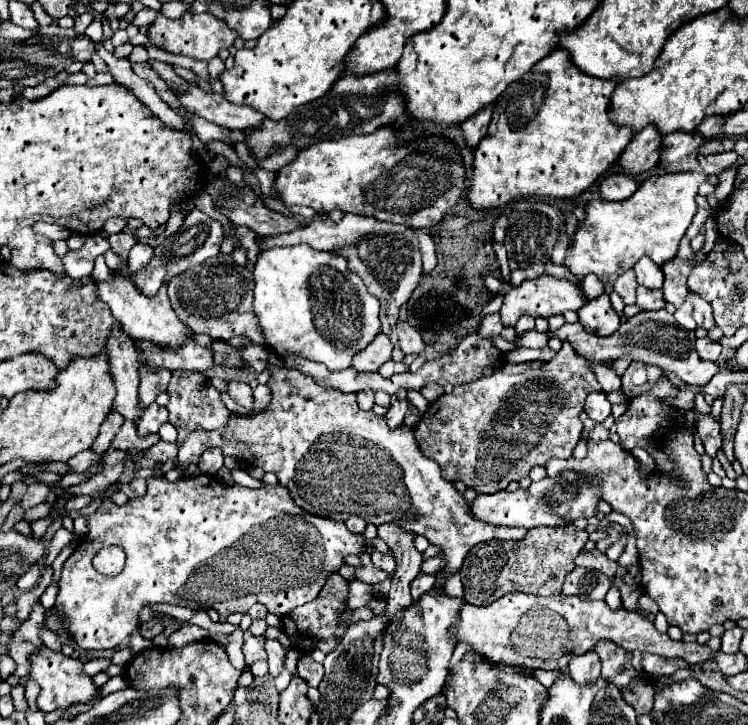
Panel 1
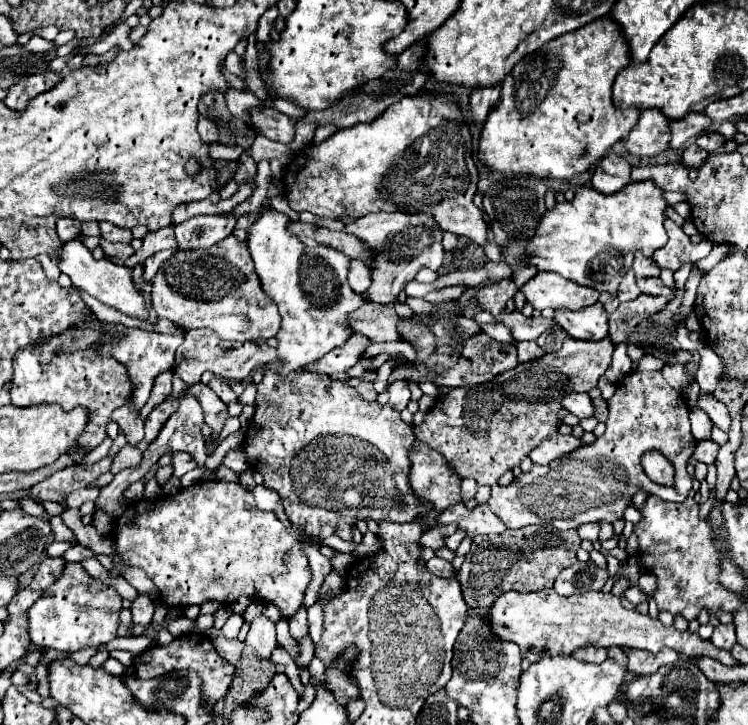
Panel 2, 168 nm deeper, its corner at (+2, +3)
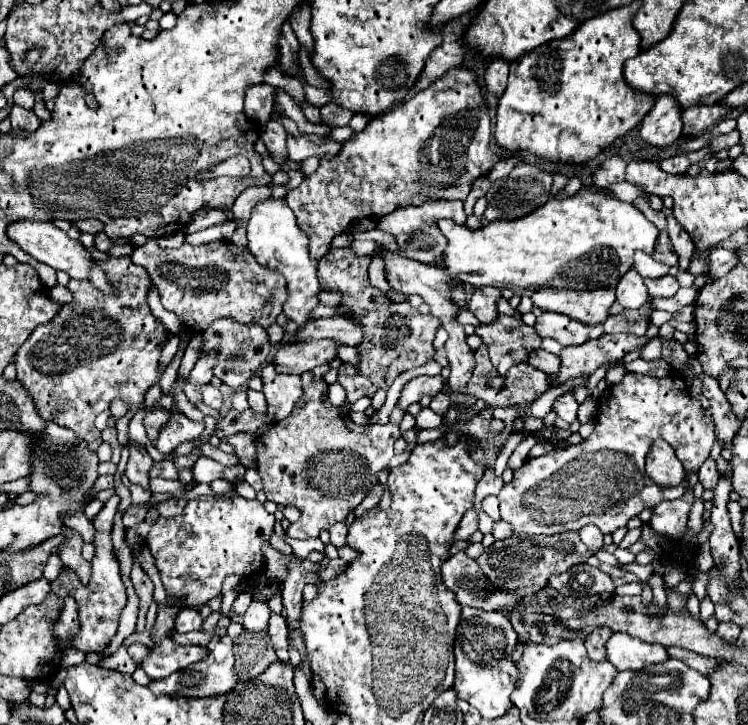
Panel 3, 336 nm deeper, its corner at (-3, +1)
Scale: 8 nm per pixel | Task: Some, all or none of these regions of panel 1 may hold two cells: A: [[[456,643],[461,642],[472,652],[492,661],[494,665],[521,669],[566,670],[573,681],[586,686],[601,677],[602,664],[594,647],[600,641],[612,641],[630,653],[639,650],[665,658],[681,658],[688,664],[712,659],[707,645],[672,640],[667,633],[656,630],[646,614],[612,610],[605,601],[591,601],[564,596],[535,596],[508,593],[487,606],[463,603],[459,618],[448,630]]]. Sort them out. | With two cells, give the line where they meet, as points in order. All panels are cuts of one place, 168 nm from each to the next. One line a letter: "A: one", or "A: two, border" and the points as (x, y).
A: two, border (593, 650), (591, 649), (574, 656), (568, 662), (568, 668)

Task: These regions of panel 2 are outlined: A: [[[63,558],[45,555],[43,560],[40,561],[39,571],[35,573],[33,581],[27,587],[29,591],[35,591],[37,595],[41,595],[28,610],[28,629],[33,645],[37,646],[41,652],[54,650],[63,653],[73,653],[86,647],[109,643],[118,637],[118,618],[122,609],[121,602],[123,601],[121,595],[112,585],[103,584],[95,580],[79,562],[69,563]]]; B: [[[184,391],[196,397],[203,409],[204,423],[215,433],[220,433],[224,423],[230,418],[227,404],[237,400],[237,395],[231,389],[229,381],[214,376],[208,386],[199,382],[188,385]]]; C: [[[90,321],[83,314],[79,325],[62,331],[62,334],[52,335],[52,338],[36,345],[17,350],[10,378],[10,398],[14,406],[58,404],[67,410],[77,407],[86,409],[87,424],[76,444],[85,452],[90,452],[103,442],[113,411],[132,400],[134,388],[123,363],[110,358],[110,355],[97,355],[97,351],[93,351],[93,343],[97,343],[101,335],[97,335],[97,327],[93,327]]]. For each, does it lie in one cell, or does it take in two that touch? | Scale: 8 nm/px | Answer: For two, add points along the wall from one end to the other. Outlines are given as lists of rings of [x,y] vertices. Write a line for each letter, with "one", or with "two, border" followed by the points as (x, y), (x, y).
A: two, border (67, 562), (60, 576), (41, 595)
B: two, border (207, 386), (217, 395), (226, 404)
C: one

